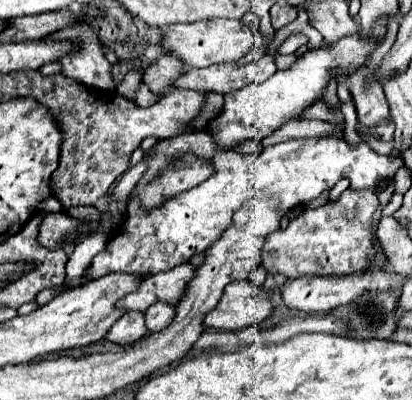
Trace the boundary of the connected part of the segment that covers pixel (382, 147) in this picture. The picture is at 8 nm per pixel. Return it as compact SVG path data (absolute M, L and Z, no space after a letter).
M364 133L364 137L369 143L369 146L380 155L389 155L393 150L394 139L389 142L375 139L372 135Z

